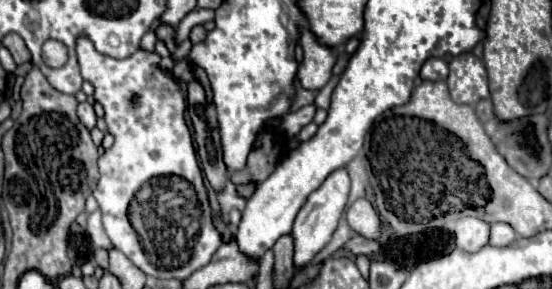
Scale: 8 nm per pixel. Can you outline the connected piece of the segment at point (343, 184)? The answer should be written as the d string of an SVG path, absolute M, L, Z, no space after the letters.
M341 166L337 170L333 170L317 190L313 190L313 194L309 194L307 202L303 204L303 208L299 210L295 224L293 224L293 240L295 240L295 266L305 266L331 238L337 220L347 204L347 194L349 194L349 170L347 166Z

